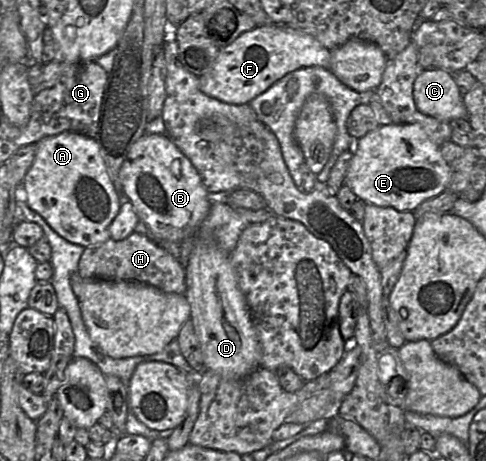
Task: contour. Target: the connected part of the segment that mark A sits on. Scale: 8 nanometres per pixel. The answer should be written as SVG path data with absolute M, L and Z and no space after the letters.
M64 131L41 139L36 143L35 159L22 185L16 187L16 201L22 192L28 206L68 242L86 248L110 238L108 227L119 212L121 197L108 175L94 138Z

